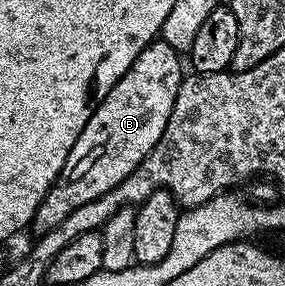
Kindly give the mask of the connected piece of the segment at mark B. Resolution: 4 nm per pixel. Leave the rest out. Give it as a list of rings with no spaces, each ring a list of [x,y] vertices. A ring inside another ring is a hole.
[[[161,40],[151,42],[138,52],[134,64],[130,64],[118,84],[110,88],[103,102],[96,103],[96,111],[90,116],[86,128],[82,128],[82,136],[78,136],[74,148],[70,148],[62,172],[56,177],[50,192],[46,192],[31,220],[33,235],[39,236],[58,228],[74,208],[82,208],[82,204],[90,204],[90,200],[98,200],[98,196],[120,186],[122,180],[126,180],[142,160],[146,160],[158,140],[162,140],[162,132],[166,132],[178,88],[186,77],[180,60],[182,54]]]

